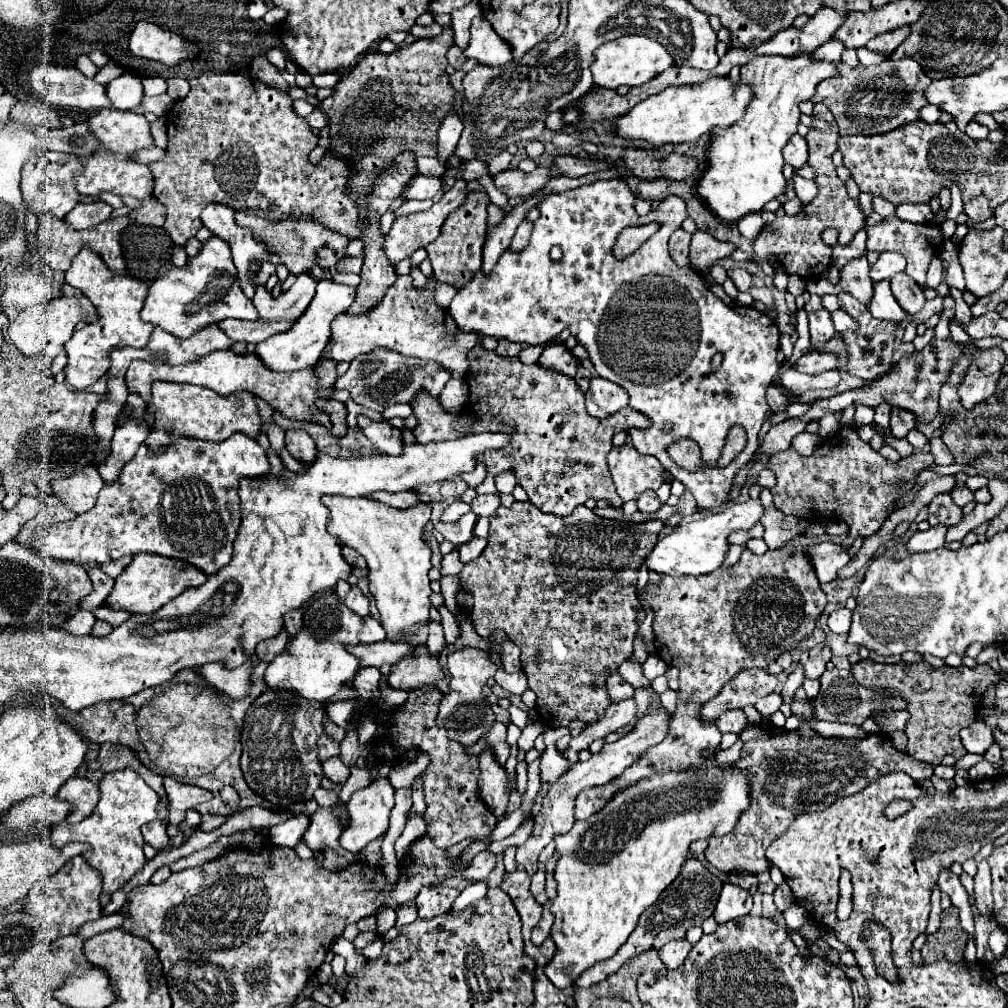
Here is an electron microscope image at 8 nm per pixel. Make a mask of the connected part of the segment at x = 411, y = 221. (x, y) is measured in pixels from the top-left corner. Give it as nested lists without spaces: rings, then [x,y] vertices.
[[[459,171],[457,179],[455,179],[455,185],[443,195],[443,199],[439,203],[433,203],[433,207],[427,209],[427,211],[417,211],[417,213],[405,215],[405,217],[397,217],[393,221],[391,231],[385,235],[385,241],[383,241],[383,253],[387,255],[391,265],[397,265],[399,261],[403,261],[411,253],[415,253],[419,247],[427,247],[431,241],[437,239],[437,235],[441,231],[441,225],[447,219],[447,215],[453,213],[459,207],[459,203],[465,201],[465,197],[467,197],[465,187],[467,187],[467,183],[461,179],[461,171]]]

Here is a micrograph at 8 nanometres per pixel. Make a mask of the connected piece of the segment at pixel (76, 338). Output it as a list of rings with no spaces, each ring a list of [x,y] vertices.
[[[81,249],[81,253],[73,257],[71,267],[65,273],[65,279],[71,287],[79,289],[97,309],[97,321],[75,329],[71,339],[64,345],[68,359],[67,367],[64,368],[67,373],[67,381],[75,389],[83,391],[107,373],[109,355],[113,349],[127,347],[127,345],[131,347],[147,345],[153,325],[145,323],[139,317],[139,313],[145,303],[145,295],[149,287],[143,281],[135,281],[129,275],[117,275],[117,273],[113,275],[103,263],[103,259],[91,249]]]

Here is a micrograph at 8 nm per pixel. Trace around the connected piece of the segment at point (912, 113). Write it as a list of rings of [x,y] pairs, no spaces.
[[[885,59],[879,65],[863,69],[861,65],[849,67],[839,61],[839,77],[823,79],[817,85],[817,93],[811,97],[813,103],[825,103],[835,115],[841,137],[847,135],[875,135],[887,133],[919,119],[919,109],[927,105],[925,87],[931,79],[923,73],[921,65],[913,59]]]

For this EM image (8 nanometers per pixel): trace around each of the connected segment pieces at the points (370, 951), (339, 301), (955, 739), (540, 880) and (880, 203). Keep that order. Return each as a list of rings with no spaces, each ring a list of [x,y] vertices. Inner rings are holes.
[[[379,933],[379,935],[375,937],[375,941],[369,943],[367,947],[363,949],[363,955],[365,955],[367,959],[375,959],[375,957],[379,957],[381,949],[383,949],[383,935]]]
[[[319,281],[317,293],[303,313],[299,321],[287,331],[279,333],[275,337],[269,337],[267,341],[261,341],[255,347],[255,355],[267,365],[271,371],[299,371],[313,367],[319,361],[319,355],[323,353],[329,337],[331,337],[331,321],[339,315],[345,313],[355,301],[355,295],[351,296],[352,289],[348,285],[336,283],[334,281]]]
[[[861,659],[851,667],[851,675],[859,685],[875,689],[881,697],[901,697],[907,701],[909,721],[905,725],[905,735],[909,739],[907,753],[919,761],[933,767],[941,763],[945,755],[961,759],[967,751],[959,745],[959,731],[977,719],[977,709],[981,703],[981,693],[991,685],[1003,681],[1003,673],[993,671],[989,665],[975,667],[931,667],[923,661],[919,663],[897,663],[881,665],[871,659]]]
[[[539,869],[533,877],[531,877],[531,893],[533,897],[537,899],[537,903],[545,905],[549,899],[547,899],[547,893],[545,893],[545,871]]]
[[[873,197],[873,209],[881,215],[881,217],[891,217],[895,215],[895,205],[885,201],[883,197]]]

